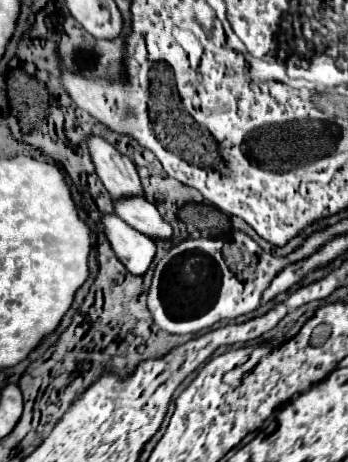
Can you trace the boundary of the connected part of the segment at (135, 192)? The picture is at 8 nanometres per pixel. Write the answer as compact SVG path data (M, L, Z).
M89 136L87 142L99 180L103 182L113 200L121 200L127 196L143 196L143 186L137 168L125 154L121 154L117 148L113 148L99 136Z

